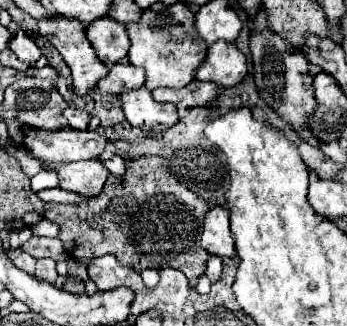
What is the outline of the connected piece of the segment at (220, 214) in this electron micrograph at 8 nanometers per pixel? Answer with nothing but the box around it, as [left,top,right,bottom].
[200,207,236,257]

